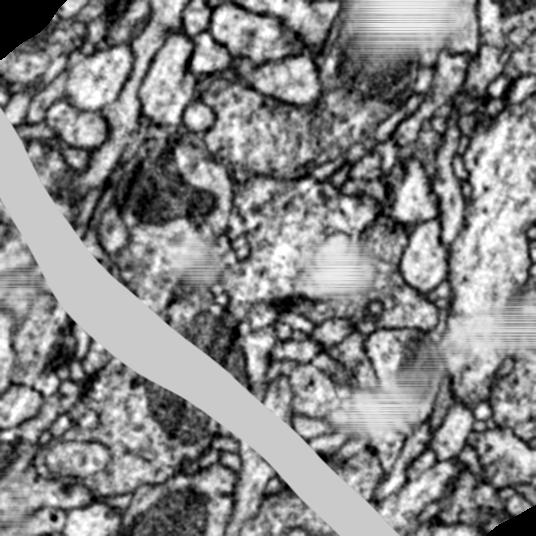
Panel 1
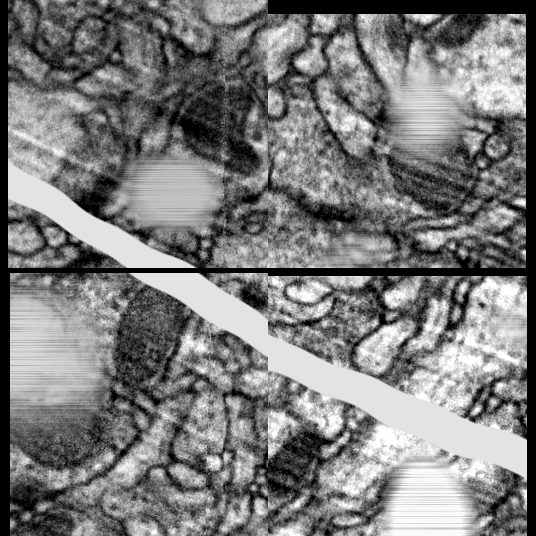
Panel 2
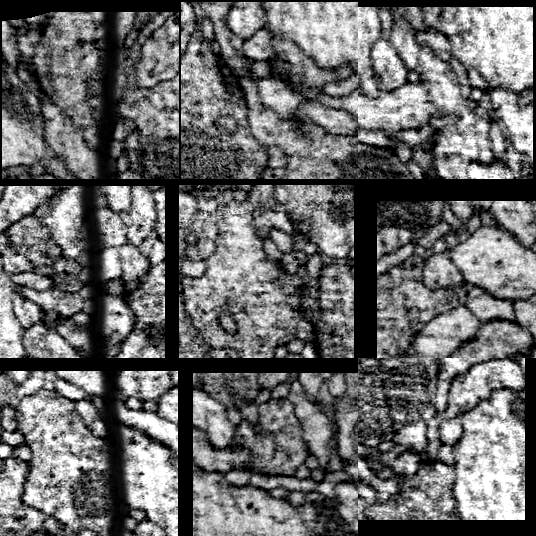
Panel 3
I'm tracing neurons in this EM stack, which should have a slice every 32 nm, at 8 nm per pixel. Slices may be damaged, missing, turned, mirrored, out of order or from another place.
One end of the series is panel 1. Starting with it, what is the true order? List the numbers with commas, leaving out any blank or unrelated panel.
1, 2, 3

